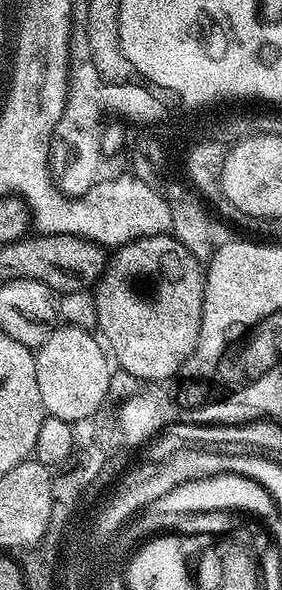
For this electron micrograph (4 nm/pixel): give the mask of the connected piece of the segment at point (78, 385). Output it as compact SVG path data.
M63 324L55 329L43 346L38 347L35 354L37 388L41 388L43 408L50 417L69 421L91 413L99 405L108 369L104 343L95 336L92 331Z

